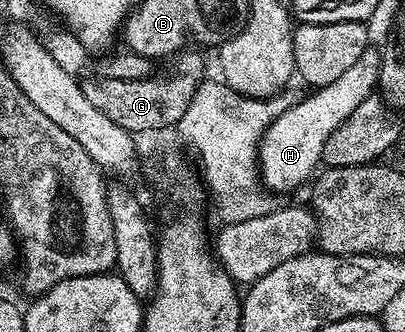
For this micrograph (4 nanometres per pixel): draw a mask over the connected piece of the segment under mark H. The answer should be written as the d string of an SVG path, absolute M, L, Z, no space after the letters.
M367 49L332 85L311 90L294 108L272 120L258 149L260 182L267 192L294 191L319 170L323 145L345 119L352 117L352 109L360 101L375 94L381 67L379 52Z

